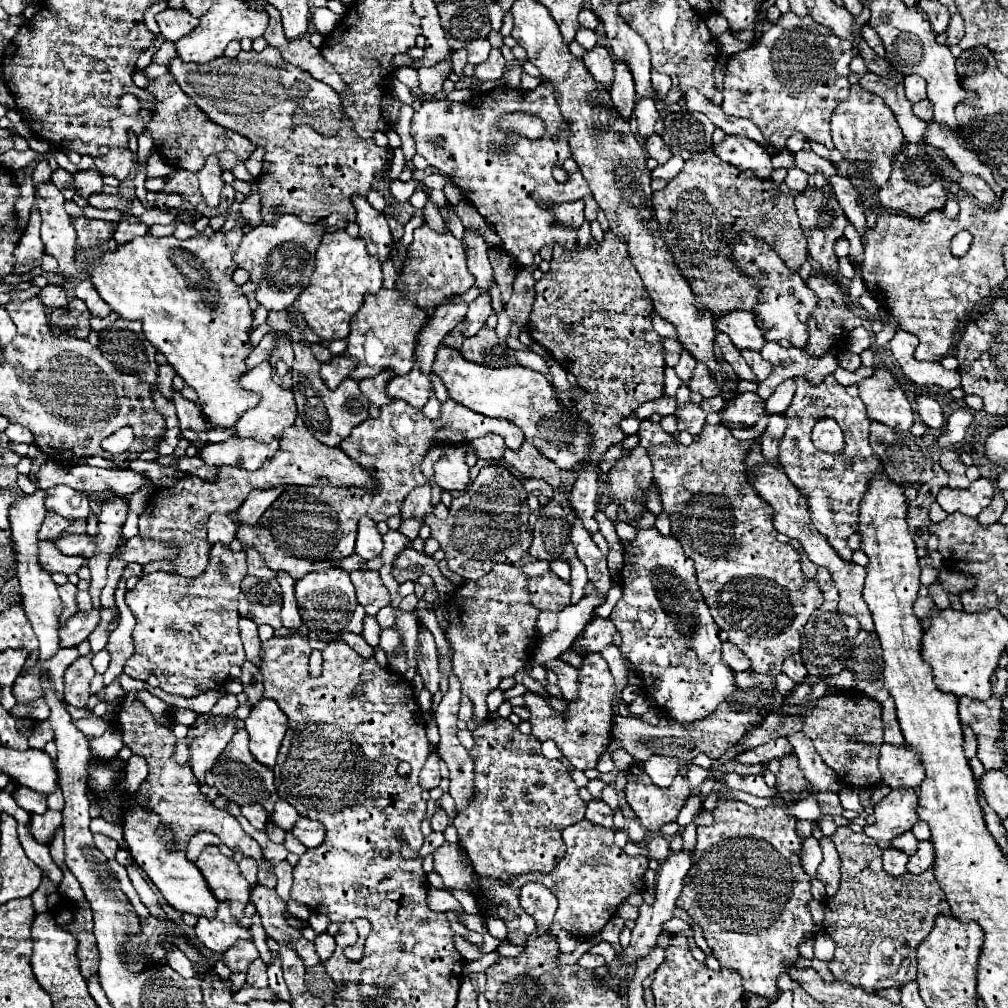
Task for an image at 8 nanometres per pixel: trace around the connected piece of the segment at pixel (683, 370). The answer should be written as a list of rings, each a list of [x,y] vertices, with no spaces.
[[[682,350],[682,356],[680,356],[680,362],[678,362],[678,366],[674,368],[676,370],[676,374],[680,376],[680,380],[690,380],[692,378],[692,370],[696,368],[696,360],[694,360],[694,356],[690,356],[690,352],[686,352],[686,350]]]

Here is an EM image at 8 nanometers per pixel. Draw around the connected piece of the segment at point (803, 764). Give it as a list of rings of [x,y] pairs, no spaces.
[[[796,732],[796,734],[786,736],[786,740],[792,744],[794,754],[798,756],[798,766],[804,772],[804,776],[810,780],[814,790],[820,790],[820,792],[824,792],[824,790],[838,792],[840,790],[842,784],[840,784],[838,776],[834,776],[834,770],[828,768],[824,764],[824,760],[818,756],[810,738],[806,738],[802,732]]]

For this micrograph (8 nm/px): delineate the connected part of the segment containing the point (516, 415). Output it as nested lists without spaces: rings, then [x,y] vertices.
[[[444,344],[438,346],[432,374],[436,374],[444,382],[454,402],[490,418],[504,418],[522,428],[526,434],[526,442],[534,444],[542,456],[556,462],[562,470],[570,470],[586,458],[586,452],[590,448],[590,432],[586,424],[582,424],[582,418],[574,408],[568,410],[560,404],[552,384],[544,374],[524,366],[508,366],[498,370],[480,366],[468,362],[458,350]]]

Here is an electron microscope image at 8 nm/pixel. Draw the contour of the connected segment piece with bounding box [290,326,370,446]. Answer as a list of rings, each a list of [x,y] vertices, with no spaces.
[[[292,326],[290,330],[290,342],[294,348],[294,364],[292,364],[292,392],[298,404],[298,412],[300,418],[304,420],[306,428],[310,430],[310,434],[324,442],[326,446],[336,446],[340,444],[340,440],[344,440],[346,436],[350,436],[352,428],[362,424],[368,418],[368,410],[370,410],[370,402],[366,400],[366,396],[360,392],[358,382],[348,378],[346,382],[342,382],[334,392],[326,388],[324,380],[320,380],[320,364],[316,362],[316,358],[310,352],[310,346],[304,338],[304,332],[298,326]]]

